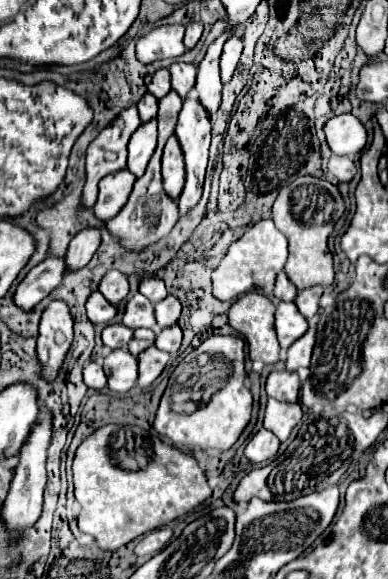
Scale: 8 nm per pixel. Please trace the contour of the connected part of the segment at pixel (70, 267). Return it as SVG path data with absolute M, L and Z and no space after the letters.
M84 228L80 230L68 244L68 252L64 256L66 272L76 272L78 268L84 268L90 258L94 256L96 248L100 244L100 232L96 228Z

